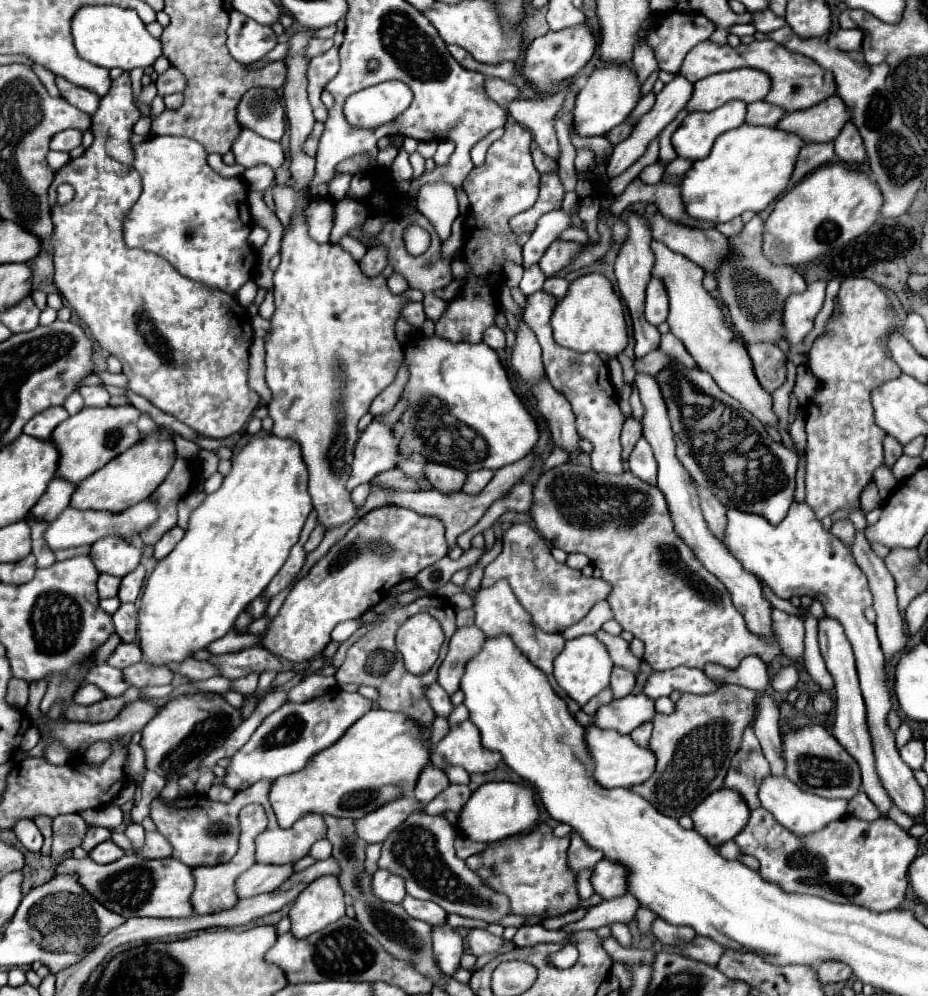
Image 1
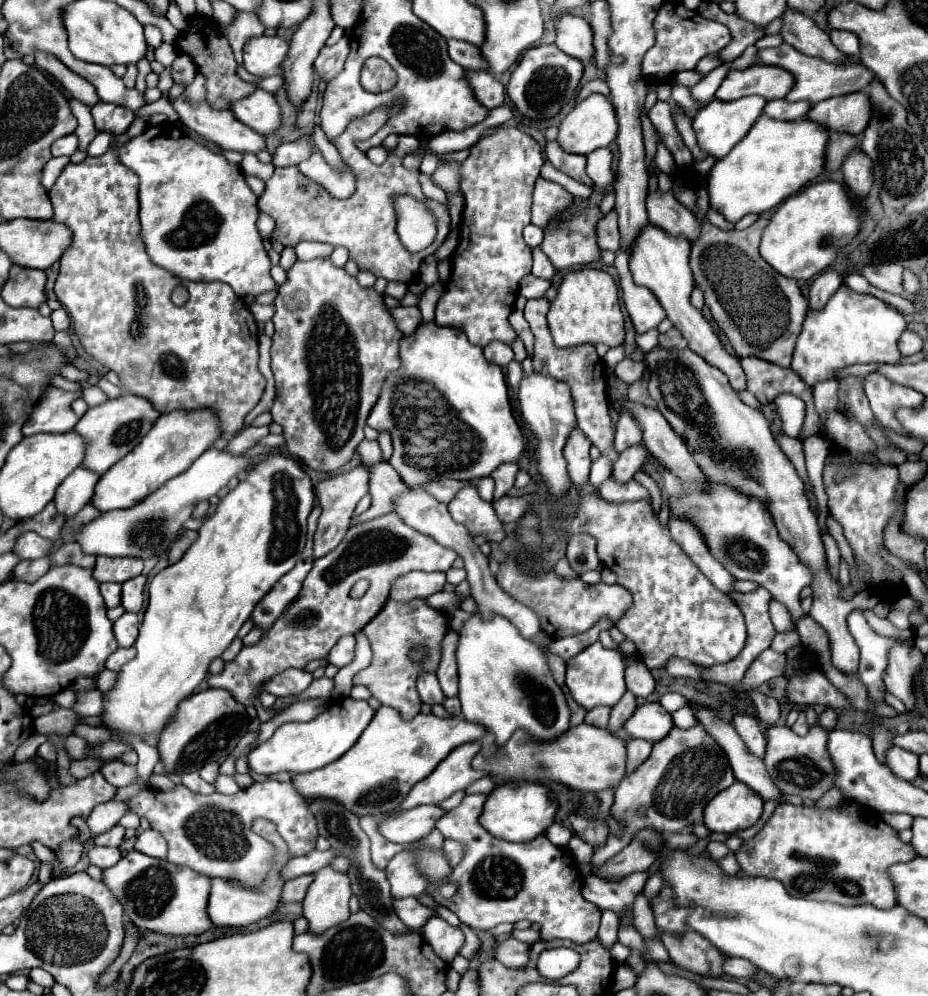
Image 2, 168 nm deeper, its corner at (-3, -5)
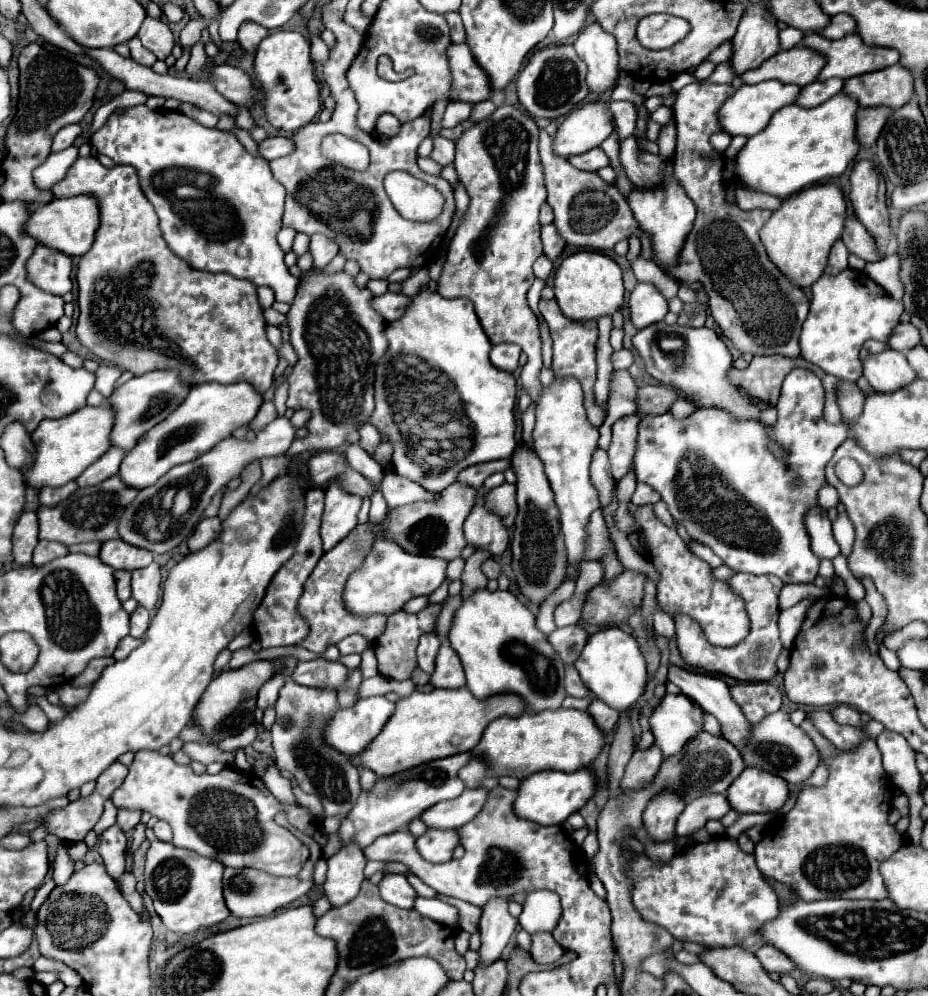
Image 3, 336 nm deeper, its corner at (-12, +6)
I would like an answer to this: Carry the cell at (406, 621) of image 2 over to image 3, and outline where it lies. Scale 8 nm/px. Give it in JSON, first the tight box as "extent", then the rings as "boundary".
{"extent":[374,604,442,682],"boundary":[[[428,604],[424,610],[420,610],[416,614],[410,614],[410,612],[404,612],[404,610],[388,614],[386,630],[374,642],[374,652],[376,652],[376,658],[378,658],[378,672],[382,676],[398,680],[398,682],[408,680],[412,676],[412,672],[418,666],[416,664],[416,646],[418,646],[418,640],[426,632],[432,632],[432,634],[436,632],[436,620],[438,620],[440,612],[442,612],[442,604]]]}

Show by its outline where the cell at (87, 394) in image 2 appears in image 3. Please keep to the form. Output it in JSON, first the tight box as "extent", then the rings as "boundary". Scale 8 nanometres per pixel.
{"extent":[94,364,122,398],"boundary":[[[100,364],[98,370],[96,370],[96,384],[94,384],[94,388],[96,388],[104,398],[108,398],[108,396],[112,394],[112,390],[114,390],[116,380],[120,378],[120,374],[122,374],[120,368]]]}

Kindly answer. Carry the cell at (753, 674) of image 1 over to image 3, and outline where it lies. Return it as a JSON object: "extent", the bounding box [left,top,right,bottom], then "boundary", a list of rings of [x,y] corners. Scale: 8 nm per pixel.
{"extent":[654,608,676,638],"boundary":[[[660,608],[654,610],[654,632],[664,638],[676,638],[674,620],[666,612],[660,612]]]}

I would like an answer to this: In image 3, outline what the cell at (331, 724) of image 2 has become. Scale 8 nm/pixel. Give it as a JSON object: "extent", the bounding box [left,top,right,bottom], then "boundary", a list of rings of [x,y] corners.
{"extent":[322,696,394,756],"boundary":[[[372,696],[372,698],[358,700],[354,706],[340,708],[332,714],[332,718],[328,718],[328,722],[322,730],[322,740],[324,740],[324,744],[328,744],[330,748],[334,748],[340,754],[346,754],[346,756],[358,754],[376,738],[376,734],[382,730],[382,726],[386,724],[386,720],[390,718],[392,712],[394,712],[394,704],[388,702],[384,696]]]}

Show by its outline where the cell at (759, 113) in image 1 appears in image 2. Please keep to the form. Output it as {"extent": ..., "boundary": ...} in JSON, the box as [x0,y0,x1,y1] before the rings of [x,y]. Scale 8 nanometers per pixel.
{"extent":[765,99,811,121],"boundary":[[[775,99],[767,103],[765,115],[771,119],[795,121],[795,119],[803,119],[803,115],[807,115],[809,109],[811,103],[787,103],[787,99]]]}

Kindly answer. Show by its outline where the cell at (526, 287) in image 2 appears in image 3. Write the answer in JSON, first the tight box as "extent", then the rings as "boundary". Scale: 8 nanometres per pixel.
{"extent":[534,256,552,280],"boundary":[[[540,256],[536,262],[534,262],[534,276],[540,278],[540,280],[548,280],[552,272],[552,262],[546,258],[546,256]]]}

